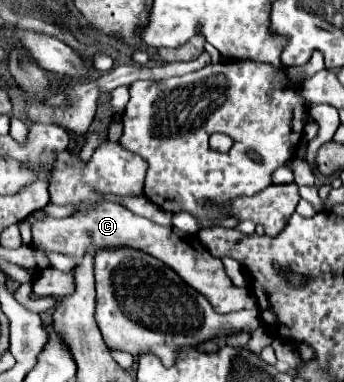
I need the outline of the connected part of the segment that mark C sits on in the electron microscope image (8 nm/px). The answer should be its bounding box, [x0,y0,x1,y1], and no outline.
[33,201,257,313]

